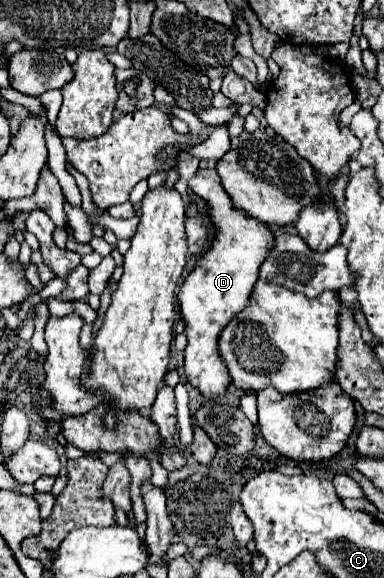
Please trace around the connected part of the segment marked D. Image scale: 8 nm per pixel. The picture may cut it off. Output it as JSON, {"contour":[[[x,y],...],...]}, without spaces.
{"contour":[[[198,170],[188,184],[194,194],[210,204],[210,218],[216,224],[218,234],[212,242],[212,248],[198,260],[196,268],[184,280],[178,294],[180,314],[186,322],[184,334],[188,336],[188,346],[184,350],[184,372],[188,382],[196,390],[200,390],[204,398],[216,400],[222,398],[230,386],[230,374],[220,356],[218,338],[228,326],[230,318],[246,308],[252,286],[258,280],[260,262],[268,256],[268,250],[272,248],[272,232],[266,224],[256,222],[254,218],[232,206],[230,196],[222,188],[216,170]]]}

